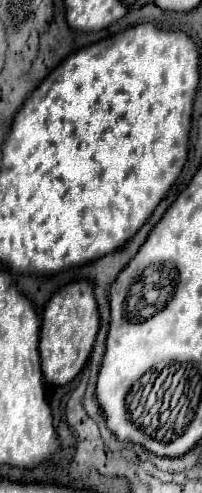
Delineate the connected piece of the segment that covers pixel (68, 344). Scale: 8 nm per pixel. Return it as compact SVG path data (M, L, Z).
M77 281L57 291L45 305L41 325L39 353L45 381L51 385L67 385L69 381L73 381L89 359L97 331L99 331L99 311L91 283Z

